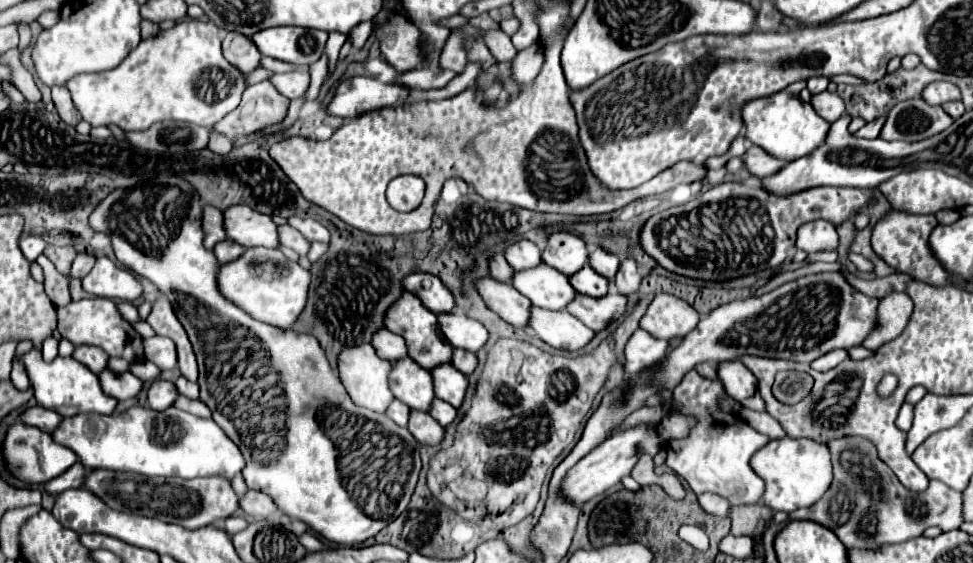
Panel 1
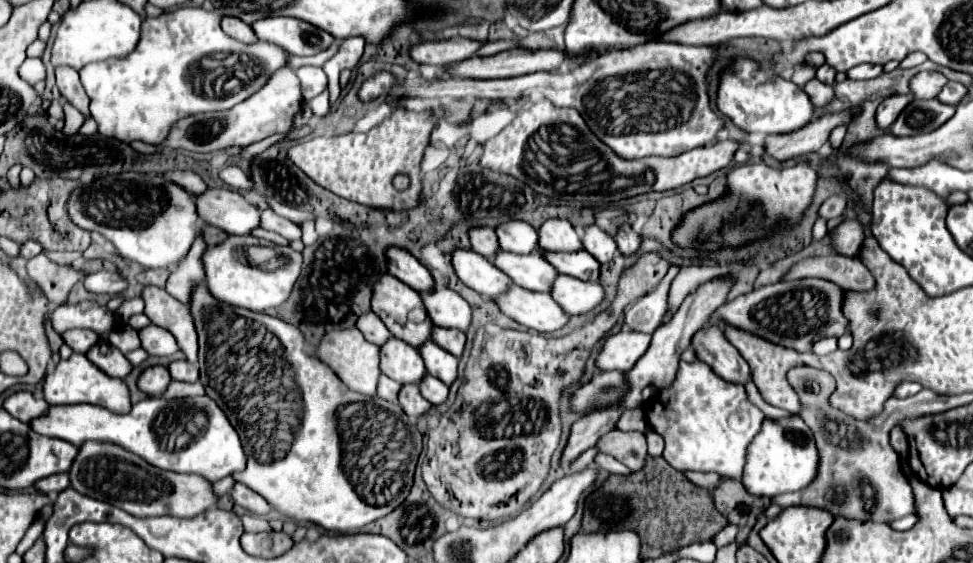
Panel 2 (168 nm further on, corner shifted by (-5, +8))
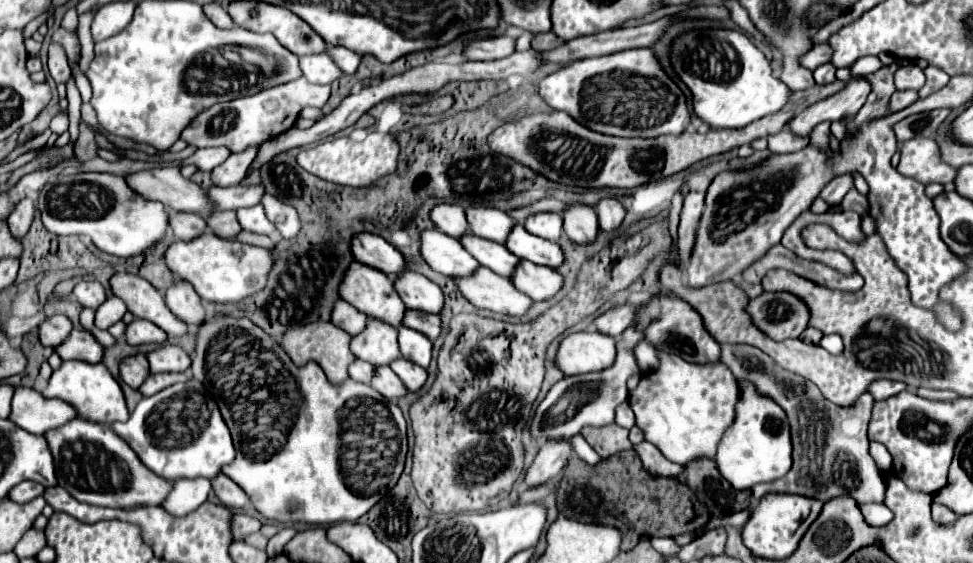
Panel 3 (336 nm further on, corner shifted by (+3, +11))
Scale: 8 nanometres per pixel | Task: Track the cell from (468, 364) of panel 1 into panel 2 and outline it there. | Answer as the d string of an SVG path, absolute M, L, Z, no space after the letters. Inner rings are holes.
M434 327L434 341L454 357L462 357L464 345L466 345L466 335L462 331L452 331L452 329L438 329Z

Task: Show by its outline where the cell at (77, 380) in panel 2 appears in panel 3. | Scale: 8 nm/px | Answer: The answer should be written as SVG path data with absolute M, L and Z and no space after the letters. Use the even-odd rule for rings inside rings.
M80 360L62 362L62 366L52 372L52 378L42 394L44 398L60 398L68 402L76 410L78 418L84 418L84 420L92 420L98 424L114 424L114 422L128 420L128 408L126 408L120 384L112 378L112 374L100 362L98 364L88 364Z

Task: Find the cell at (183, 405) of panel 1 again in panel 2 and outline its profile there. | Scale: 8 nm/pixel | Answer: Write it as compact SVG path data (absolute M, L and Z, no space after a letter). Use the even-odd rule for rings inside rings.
M172 381L164 393L166 399L184 399L184 397L196 397L204 395L204 389L200 383L182 383L182 381Z

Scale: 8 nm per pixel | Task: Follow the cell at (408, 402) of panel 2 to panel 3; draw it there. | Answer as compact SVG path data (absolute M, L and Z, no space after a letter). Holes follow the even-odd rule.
M376 366L376 374L370 384L372 384L372 388L376 388L384 398L388 398L394 404L398 402L400 396L404 396L408 392L406 386L402 386L402 380L388 366Z

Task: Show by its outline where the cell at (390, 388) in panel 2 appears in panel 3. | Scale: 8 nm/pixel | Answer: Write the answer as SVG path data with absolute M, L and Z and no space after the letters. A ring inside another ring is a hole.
M356 358L356 360L348 366L348 374L350 374L350 378L354 378L354 380L358 380L358 382L368 384L368 382L374 378L374 366L368 364L368 362L364 362L364 360L358 360L358 358Z

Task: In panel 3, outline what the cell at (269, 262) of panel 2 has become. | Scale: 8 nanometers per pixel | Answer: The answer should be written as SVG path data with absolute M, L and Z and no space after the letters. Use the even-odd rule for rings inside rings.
M206 230L198 238L188 242L176 240L164 254L168 270L184 282L190 282L198 296L206 302L238 302L248 294L254 294L266 286L266 274L272 266L272 254L266 248L240 244L236 240L222 240L212 230Z

